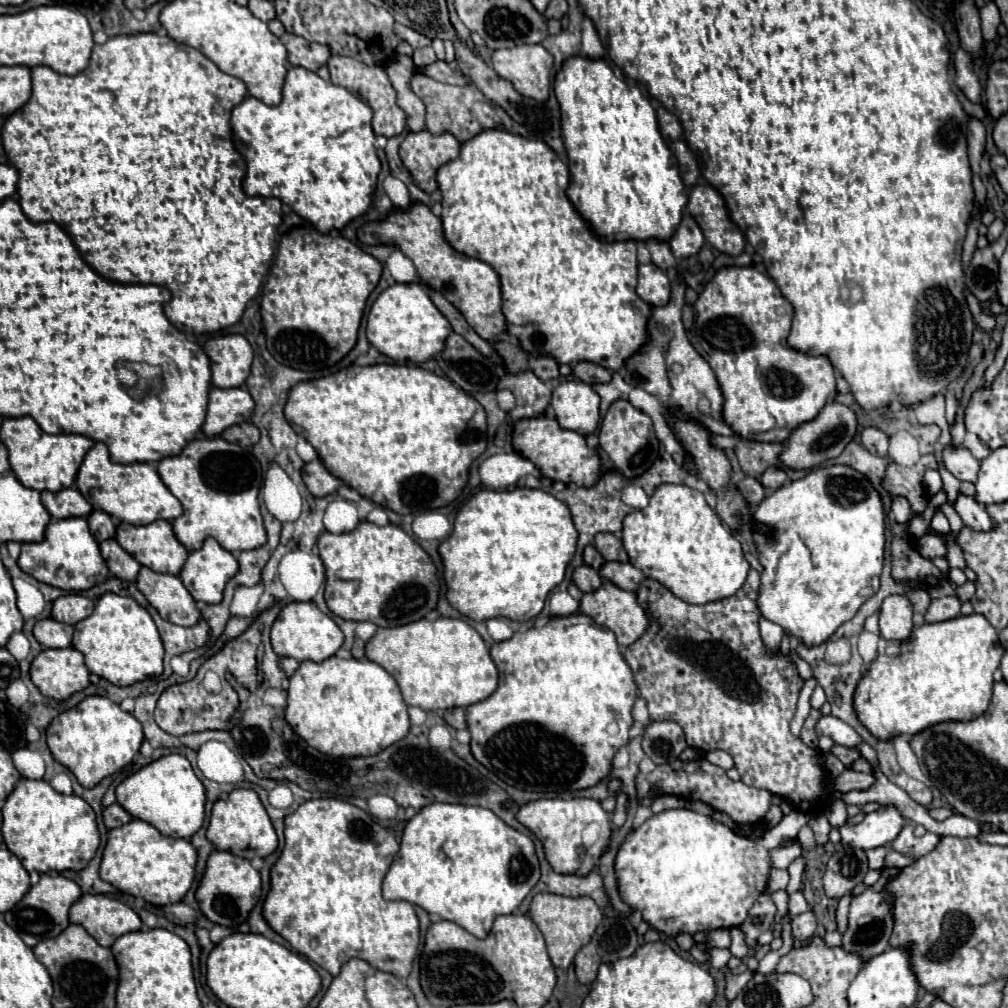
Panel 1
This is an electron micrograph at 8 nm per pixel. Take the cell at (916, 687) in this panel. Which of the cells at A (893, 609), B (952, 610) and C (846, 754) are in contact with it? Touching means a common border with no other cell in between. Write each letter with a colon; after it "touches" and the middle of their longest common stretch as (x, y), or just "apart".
A: touches (896, 639)
B: touches (943, 620)
C: apart

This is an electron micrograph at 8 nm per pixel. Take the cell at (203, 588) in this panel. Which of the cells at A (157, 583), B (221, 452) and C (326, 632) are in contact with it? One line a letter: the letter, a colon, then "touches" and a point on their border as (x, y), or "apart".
A: touches (186, 588)
B: touches (217, 543)
C: apart

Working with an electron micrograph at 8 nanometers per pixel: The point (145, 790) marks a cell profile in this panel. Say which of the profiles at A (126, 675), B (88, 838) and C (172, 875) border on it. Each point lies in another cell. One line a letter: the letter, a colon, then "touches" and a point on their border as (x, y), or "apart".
A: apart
B: apart
C: touches (159, 830)

